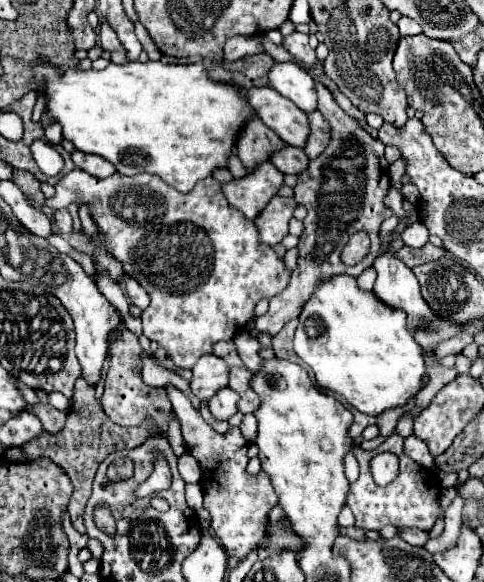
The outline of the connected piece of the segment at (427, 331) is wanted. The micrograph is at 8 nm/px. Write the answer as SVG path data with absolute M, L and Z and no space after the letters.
M398 238L384 256L376 258L374 268L378 272L378 278L376 278L372 292L382 304L396 308L396 310L404 310L408 314L408 330L414 332L414 340L418 340L418 344L422 344L424 348L438 346L440 342L454 336L460 330L460 326L450 326L450 322L442 322L442 318L434 318L434 312L426 306L424 298L420 296L418 278L412 274L412 270L408 266L402 266L402 262L398 262L398 258L394 258L394 250L398 250L398 246L402 246L402 244L404 242Z

